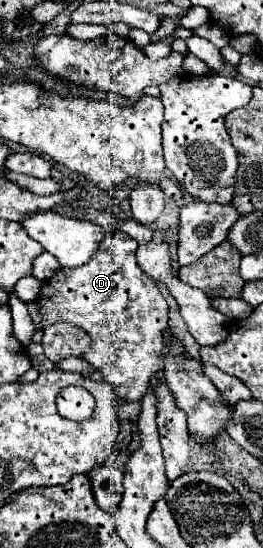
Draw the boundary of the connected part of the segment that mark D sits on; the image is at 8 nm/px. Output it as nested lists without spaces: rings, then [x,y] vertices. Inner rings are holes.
[[[113,233],[111,235],[111,245],[109,249],[97,251],[85,265],[75,267],[75,269],[67,269],[61,267],[53,273],[51,279],[47,279],[41,287],[37,305],[39,305],[39,313],[43,317],[41,325],[37,329],[45,329],[47,325],[53,325],[57,321],[63,323],[71,323],[75,327],[81,327],[91,339],[91,349],[85,351],[83,359],[93,365],[95,369],[99,369],[104,380],[111,385],[111,389],[123,399],[123,401],[141,401],[141,397],[145,397],[149,383],[151,383],[151,375],[155,371],[161,369],[163,365],[163,329],[167,327],[169,321],[169,309],[167,309],[167,301],[165,297],[159,293],[159,289],[155,287],[155,283],[137,267],[135,261],[135,251],[137,251],[137,241],[131,239],[125,233]]]

